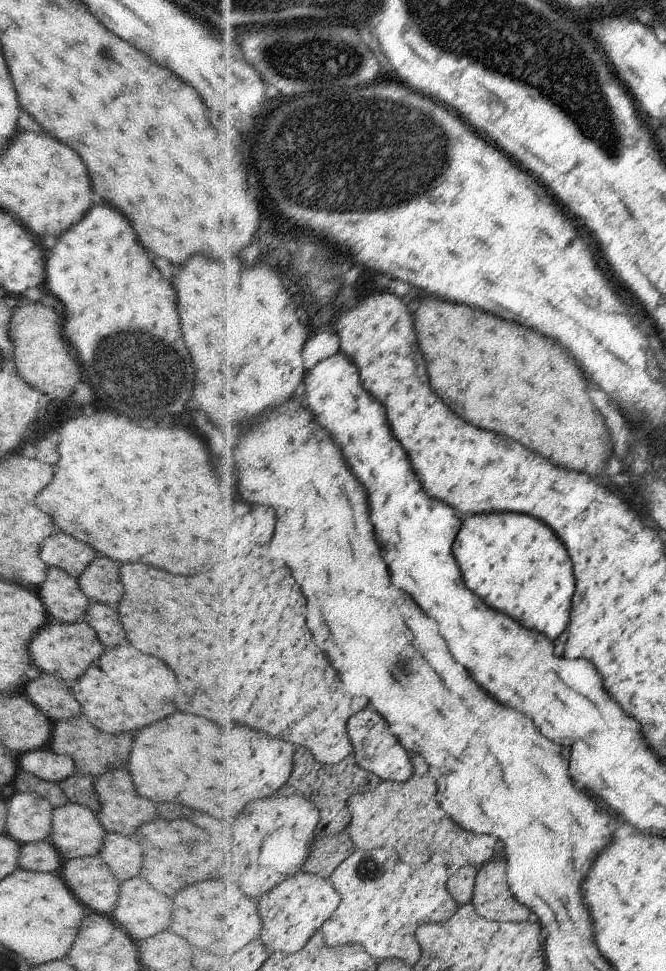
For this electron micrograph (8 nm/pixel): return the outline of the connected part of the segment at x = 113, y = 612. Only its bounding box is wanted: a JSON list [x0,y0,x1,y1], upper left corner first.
[80,602,126,650]

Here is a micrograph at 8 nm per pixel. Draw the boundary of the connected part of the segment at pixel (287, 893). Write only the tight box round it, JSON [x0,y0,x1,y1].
[259,870,341,955]

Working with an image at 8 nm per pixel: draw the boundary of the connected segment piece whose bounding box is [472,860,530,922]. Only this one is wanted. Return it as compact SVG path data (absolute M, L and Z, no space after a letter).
M492 860L484 866L479 866L472 904L479 915L492 921L522 922L522 920L528 920L530 916L528 908L522 906L514 898L508 884L502 880L496 882L494 872L500 872L500 868L502 868L500 860Z

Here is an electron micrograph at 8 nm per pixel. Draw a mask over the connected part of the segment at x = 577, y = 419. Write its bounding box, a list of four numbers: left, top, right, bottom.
[418,298,612,476]

